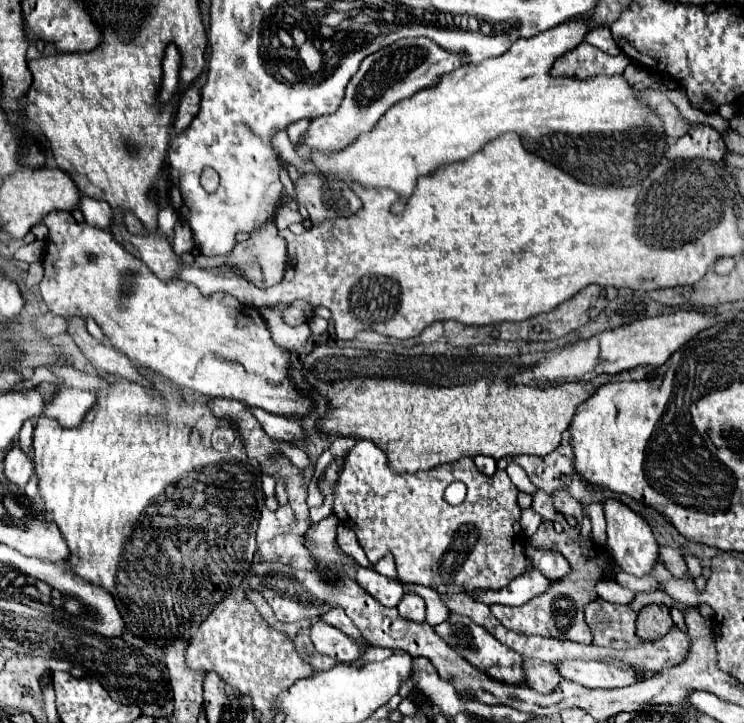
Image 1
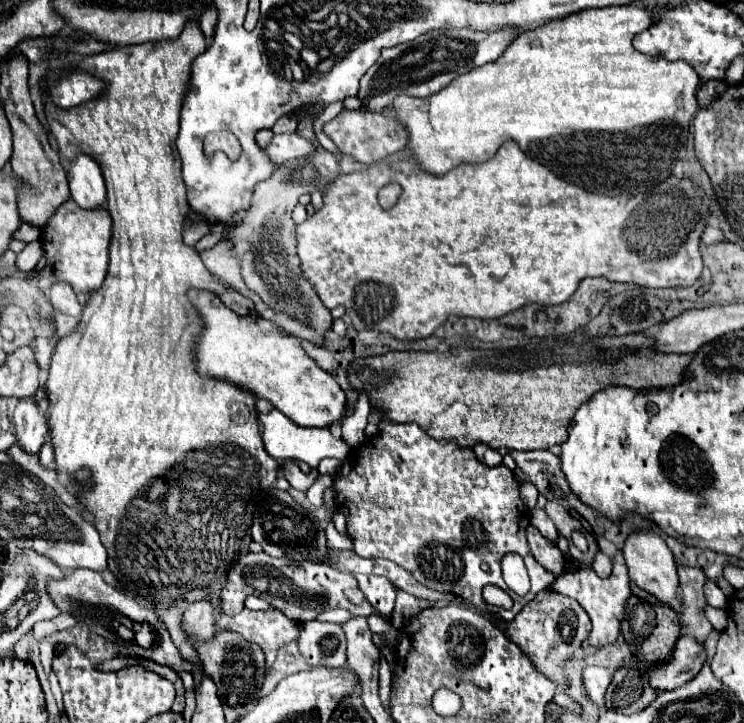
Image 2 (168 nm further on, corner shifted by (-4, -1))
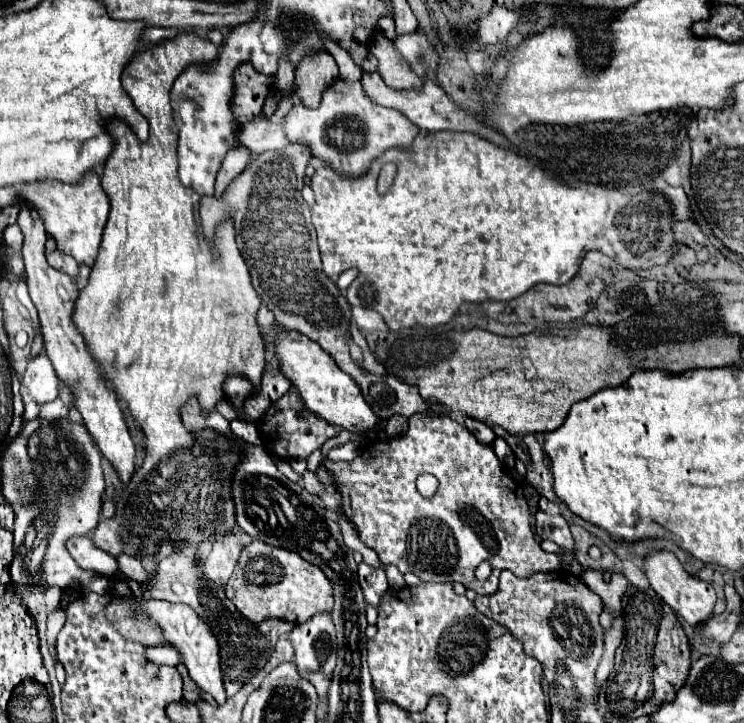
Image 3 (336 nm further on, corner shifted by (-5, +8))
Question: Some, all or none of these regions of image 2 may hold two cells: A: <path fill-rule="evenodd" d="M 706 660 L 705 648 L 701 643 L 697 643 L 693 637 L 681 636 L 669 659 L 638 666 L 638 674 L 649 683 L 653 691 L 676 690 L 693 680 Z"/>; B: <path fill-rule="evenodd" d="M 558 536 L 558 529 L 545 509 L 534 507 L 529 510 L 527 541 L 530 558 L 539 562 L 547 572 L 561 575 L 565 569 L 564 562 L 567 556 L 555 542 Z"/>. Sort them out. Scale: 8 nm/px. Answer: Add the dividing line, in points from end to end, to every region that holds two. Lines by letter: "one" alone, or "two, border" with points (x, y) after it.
A: one
B: two, border (529, 525), (532, 525), (542, 535), (554, 542)

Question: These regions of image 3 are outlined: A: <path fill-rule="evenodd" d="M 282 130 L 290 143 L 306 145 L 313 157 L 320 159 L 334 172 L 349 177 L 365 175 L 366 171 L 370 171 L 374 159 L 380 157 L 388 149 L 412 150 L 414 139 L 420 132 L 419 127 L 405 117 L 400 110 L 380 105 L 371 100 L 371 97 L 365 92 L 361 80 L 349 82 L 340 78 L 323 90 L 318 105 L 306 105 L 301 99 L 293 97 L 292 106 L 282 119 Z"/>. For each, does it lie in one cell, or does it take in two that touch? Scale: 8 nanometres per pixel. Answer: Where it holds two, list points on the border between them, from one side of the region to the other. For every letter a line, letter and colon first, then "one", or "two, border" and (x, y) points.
A: one

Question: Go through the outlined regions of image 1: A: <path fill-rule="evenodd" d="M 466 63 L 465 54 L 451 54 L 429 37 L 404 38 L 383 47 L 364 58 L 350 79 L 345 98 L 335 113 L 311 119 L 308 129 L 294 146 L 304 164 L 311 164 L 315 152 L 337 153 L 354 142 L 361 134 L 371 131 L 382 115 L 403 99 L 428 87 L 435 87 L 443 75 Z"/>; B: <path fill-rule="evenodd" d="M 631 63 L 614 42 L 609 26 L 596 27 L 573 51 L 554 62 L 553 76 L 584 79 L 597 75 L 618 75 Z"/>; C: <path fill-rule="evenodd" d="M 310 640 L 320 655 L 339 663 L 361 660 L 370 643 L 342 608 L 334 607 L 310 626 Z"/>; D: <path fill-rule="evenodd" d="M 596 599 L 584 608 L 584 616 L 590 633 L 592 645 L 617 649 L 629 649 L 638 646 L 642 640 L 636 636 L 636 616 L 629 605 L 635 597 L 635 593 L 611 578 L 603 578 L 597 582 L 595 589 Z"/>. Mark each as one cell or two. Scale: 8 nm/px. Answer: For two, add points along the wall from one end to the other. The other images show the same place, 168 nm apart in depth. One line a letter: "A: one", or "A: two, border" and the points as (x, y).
A: one
B: two, border (585, 39), (587, 42), (597, 45), (610, 54), (620, 53)
C: two, border (321, 620), (332, 624), (360, 645), (357, 659)
D: two, border (597, 596), (609, 602), (628, 605)

